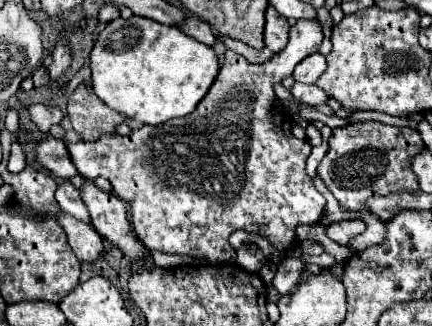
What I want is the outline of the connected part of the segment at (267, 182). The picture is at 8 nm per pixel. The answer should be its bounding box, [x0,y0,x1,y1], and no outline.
[66,19,326,263]

